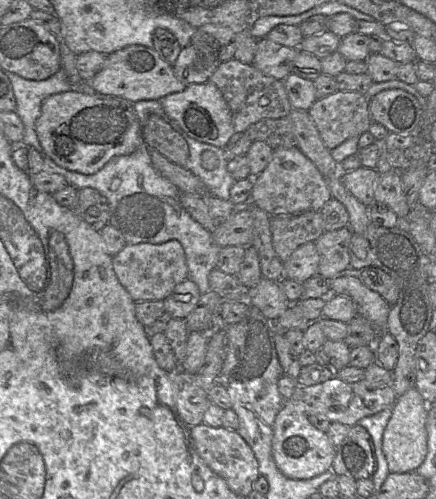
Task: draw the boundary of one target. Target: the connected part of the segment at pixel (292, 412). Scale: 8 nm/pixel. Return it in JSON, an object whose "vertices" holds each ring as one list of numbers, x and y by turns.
{"vertices":[[284,401,273,425,272,454,277,468,291,479,310,479,331,470,336,447,326,432,315,428,302,409,291,401]]}

